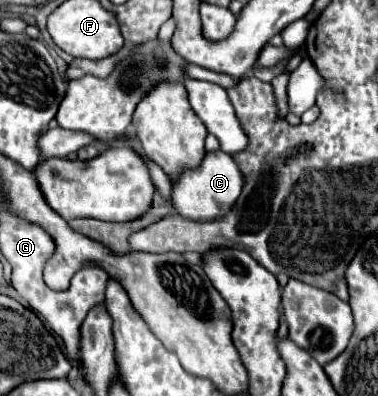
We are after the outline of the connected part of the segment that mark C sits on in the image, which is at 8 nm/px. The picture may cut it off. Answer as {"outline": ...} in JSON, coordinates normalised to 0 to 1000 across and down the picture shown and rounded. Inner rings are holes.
{"outline":[[[548,384],[526,434],[484,434],[474,465],[458,465],[458,520],[505,561],[569,561],[622,520],[643,480],[643,439],[622,404],[595,384]]]}

